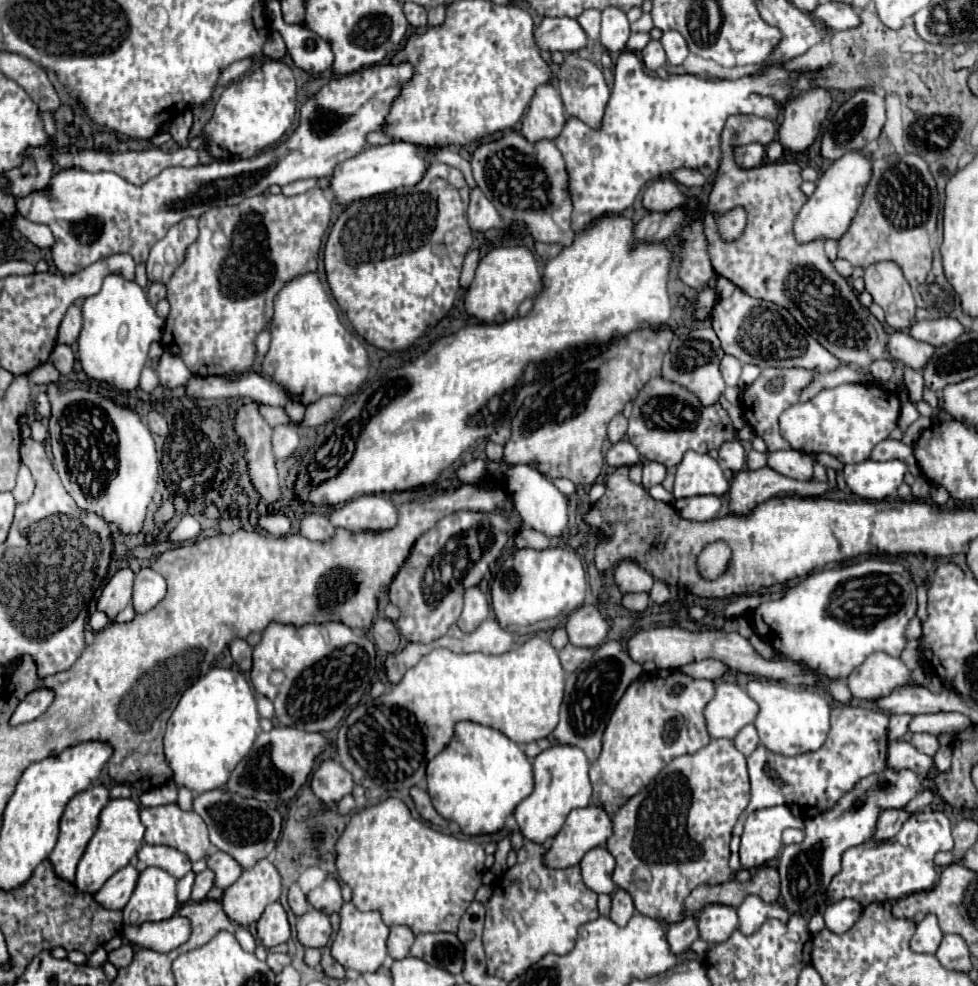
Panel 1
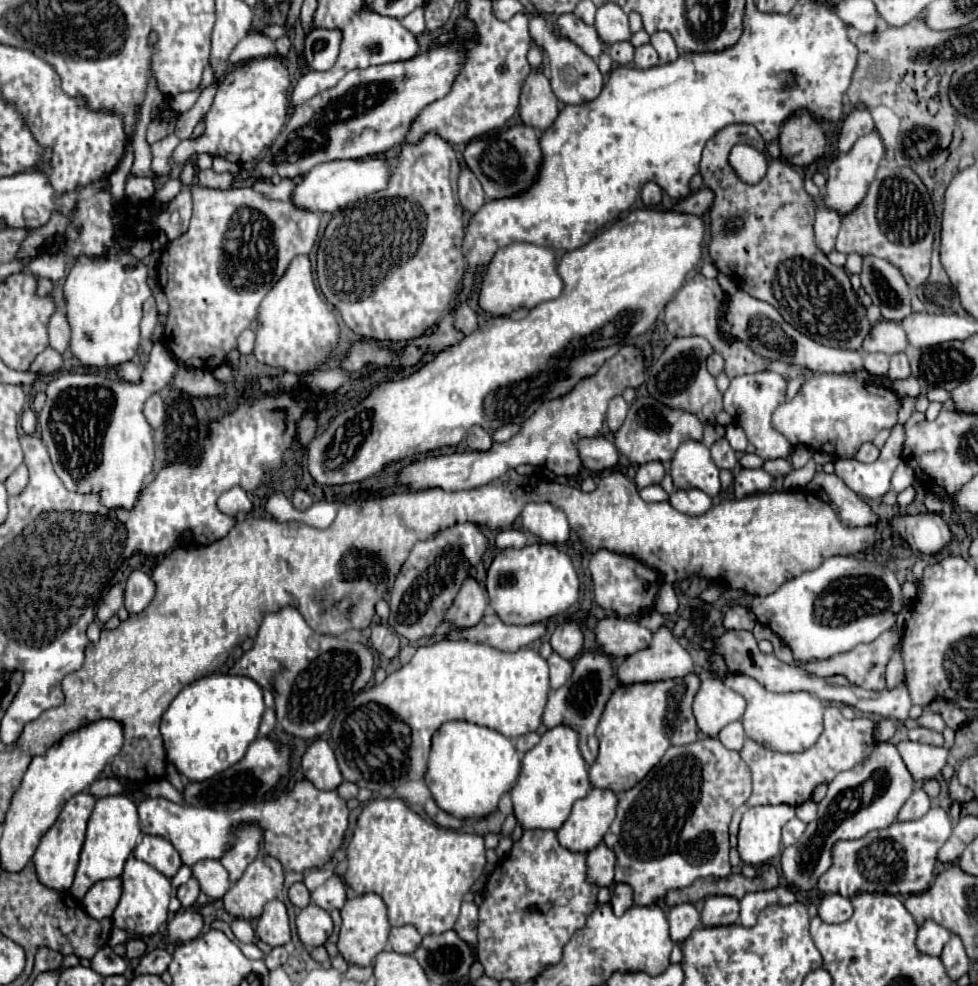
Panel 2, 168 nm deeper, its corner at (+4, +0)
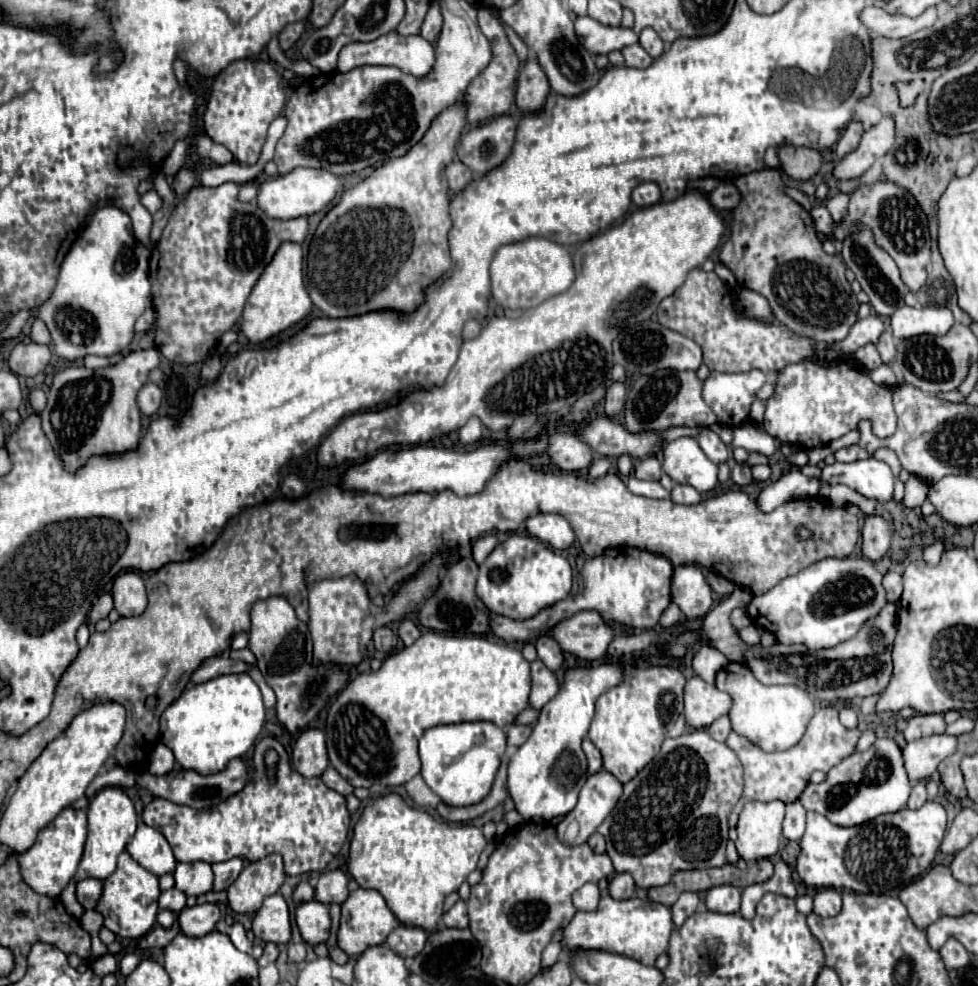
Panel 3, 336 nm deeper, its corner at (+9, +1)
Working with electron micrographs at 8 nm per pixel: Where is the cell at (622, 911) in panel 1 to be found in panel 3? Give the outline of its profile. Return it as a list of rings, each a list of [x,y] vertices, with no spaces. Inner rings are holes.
[[[617,873],[609,881],[609,895],[613,899],[631,899],[635,895],[635,883],[631,875],[627,873]]]

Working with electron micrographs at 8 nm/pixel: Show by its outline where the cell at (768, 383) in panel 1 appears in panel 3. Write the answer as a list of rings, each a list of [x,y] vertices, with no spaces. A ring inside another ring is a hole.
[[[713,371],[703,385],[703,399],[711,405],[717,421],[727,427],[751,423],[749,409],[759,389],[767,383],[763,371],[717,373]]]

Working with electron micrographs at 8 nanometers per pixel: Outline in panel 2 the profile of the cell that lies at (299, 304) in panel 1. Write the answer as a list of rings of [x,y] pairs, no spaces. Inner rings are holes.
[[[296,256],[286,268],[284,276],[270,288],[258,306],[258,326],[254,356],[258,362],[272,368],[282,368],[292,374],[304,374],[328,360],[338,342],[336,316],[318,294],[312,278],[308,256]]]

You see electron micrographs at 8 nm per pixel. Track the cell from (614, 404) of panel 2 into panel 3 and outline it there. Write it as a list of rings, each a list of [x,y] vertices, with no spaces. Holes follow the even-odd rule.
[[[611,383],[611,387],[607,389],[607,397],[605,397],[605,417],[617,417],[623,413],[625,393],[627,389],[623,383]]]

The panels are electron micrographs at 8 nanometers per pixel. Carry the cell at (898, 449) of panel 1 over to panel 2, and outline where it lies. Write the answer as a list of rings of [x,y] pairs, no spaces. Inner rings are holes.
[[[866,442],[866,444],[862,444],[862,446],[858,448],[858,452],[854,454],[854,458],[856,458],[858,462],[874,462],[874,460],[878,458],[878,448],[876,448],[874,444]]]

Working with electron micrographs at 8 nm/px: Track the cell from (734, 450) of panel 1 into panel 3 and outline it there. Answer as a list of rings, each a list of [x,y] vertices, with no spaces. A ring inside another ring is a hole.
[[[703,429],[699,435],[697,435],[697,443],[699,447],[703,449],[703,453],[715,463],[715,465],[721,465],[727,461],[729,457],[729,447],[719,439],[719,435],[715,435],[713,431],[709,429]]]

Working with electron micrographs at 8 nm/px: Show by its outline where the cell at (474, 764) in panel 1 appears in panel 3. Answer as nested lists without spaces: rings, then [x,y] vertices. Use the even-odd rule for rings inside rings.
[[[453,723],[427,729],[419,739],[421,777],[449,807],[469,807],[481,803],[495,781],[501,757],[505,755],[505,731],[493,723]]]

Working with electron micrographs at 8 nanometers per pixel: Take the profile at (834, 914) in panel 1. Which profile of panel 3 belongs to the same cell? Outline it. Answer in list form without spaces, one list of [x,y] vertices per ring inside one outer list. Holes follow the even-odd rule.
[[[823,889],[815,895],[813,913],[819,917],[837,917],[842,908],[842,895],[837,889]]]

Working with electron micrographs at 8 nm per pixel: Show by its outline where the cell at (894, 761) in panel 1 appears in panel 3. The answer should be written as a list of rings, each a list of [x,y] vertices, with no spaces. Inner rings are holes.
[[[931,735],[907,743],[903,747],[903,759],[909,779],[913,783],[929,779],[937,771],[937,765],[947,755],[951,755],[955,747],[957,747],[957,737],[947,737],[947,735]]]

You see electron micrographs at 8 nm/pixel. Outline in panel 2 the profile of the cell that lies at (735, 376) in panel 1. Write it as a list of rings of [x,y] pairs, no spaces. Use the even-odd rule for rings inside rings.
[[[710,354],[708,360],[706,360],[706,368],[712,376],[718,376],[722,370],[724,370],[724,364],[722,364],[722,356],[718,354]]]

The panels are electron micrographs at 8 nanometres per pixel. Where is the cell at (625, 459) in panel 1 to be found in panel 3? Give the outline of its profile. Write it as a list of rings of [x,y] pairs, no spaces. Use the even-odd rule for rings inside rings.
[[[555,431],[549,435],[547,455],[563,471],[581,471],[593,463],[593,449],[569,431]]]

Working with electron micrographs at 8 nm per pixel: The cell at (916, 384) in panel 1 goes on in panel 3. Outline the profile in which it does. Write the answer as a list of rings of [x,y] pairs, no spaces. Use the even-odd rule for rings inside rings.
[[[885,331],[885,333],[881,335],[881,339],[879,339],[879,343],[877,343],[877,349],[879,349],[879,353],[881,353],[883,363],[889,365],[889,363],[893,361],[893,357],[897,355],[897,343],[895,343],[891,331]]]

